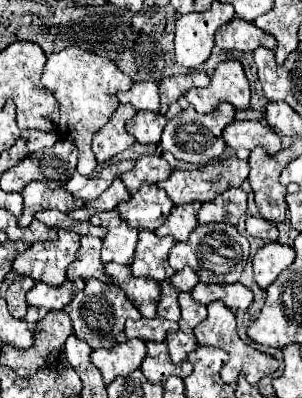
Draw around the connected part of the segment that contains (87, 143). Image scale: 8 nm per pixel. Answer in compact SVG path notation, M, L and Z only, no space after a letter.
M69 46L61 52L49 54L45 70L41 74L41 84L51 88L61 106L61 136L75 142L79 150L77 172L83 176L91 176L97 168L97 160L91 152L91 138L105 122L111 118L113 110L117 110L119 100L115 96L117 90L129 90L131 78L125 76L109 58L97 56L89 50L81 50L77 46Z

